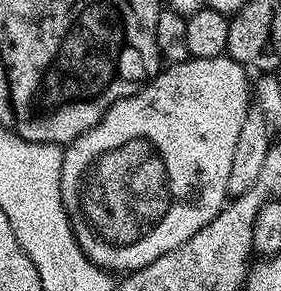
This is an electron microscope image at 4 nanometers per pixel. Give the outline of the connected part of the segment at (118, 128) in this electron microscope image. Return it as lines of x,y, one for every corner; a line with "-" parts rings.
227,57
218,59
193,59
188,58
184,63
173,63
165,66
160,74
156,75
142,88
137,95
131,95
125,99
120,99
112,108
105,113
102,121
96,127
92,127
75,139
73,143
64,147
62,157
62,205
64,212
68,215
68,220
72,226
74,237
86,253
86,257
96,267
102,267
109,273
127,273
137,271
150,261
158,261
162,253
170,253
178,249
198,229
202,229
211,221
219,211
224,210
229,202
228,182
230,181
230,165
234,162
234,145
238,141
238,133
242,130
242,121
246,121
246,113
250,106
250,79
249,72
240,64

